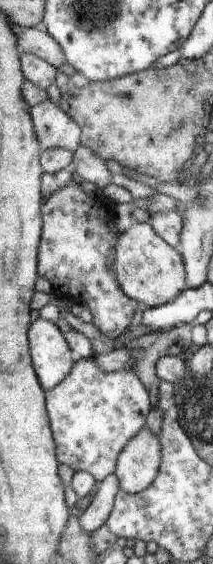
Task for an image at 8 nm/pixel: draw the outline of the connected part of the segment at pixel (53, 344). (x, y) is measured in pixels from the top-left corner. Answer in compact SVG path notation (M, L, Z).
M39 318L30 326L29 350L34 350L34 366L38 366L38 378L42 378L46 392L60 385L76 364L75 353L65 335L51 321Z

